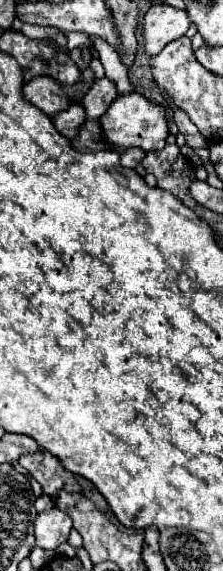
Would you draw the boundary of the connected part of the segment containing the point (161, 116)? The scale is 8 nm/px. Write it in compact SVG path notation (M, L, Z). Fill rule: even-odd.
M130 93L112 101L108 111L98 119L102 127L102 139L108 145L114 145L116 151L126 151L130 147L138 147L144 151L162 151L168 137L168 119L166 109L162 105L150 103L140 93Z

